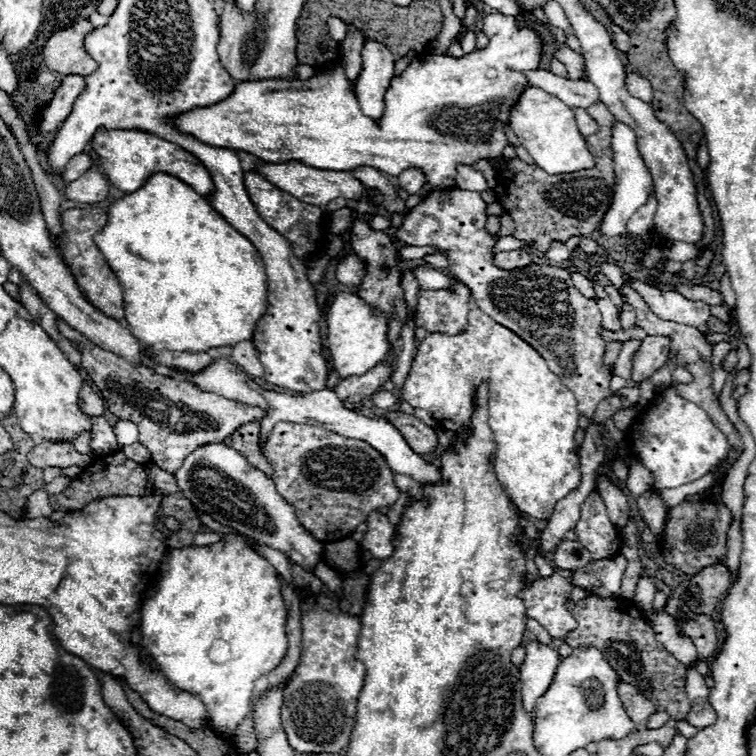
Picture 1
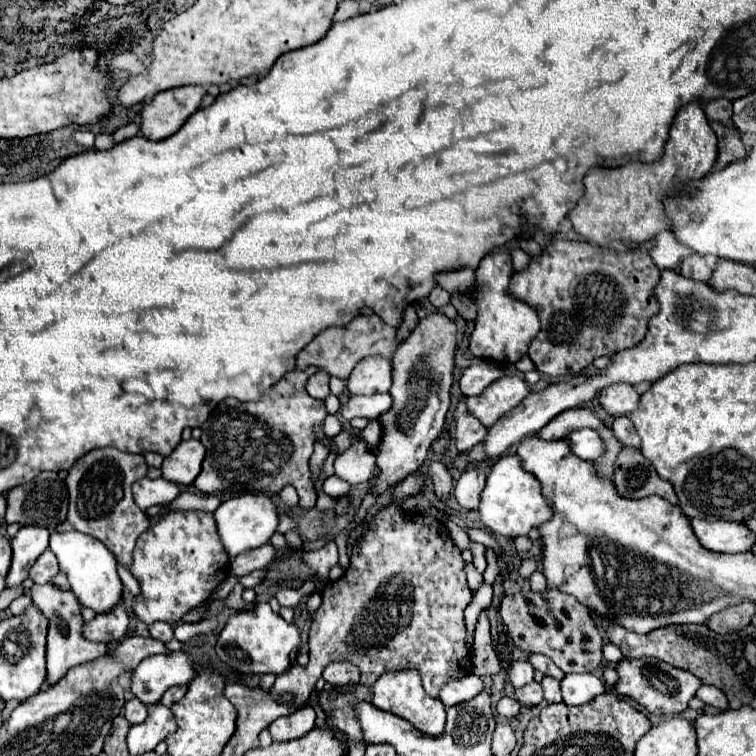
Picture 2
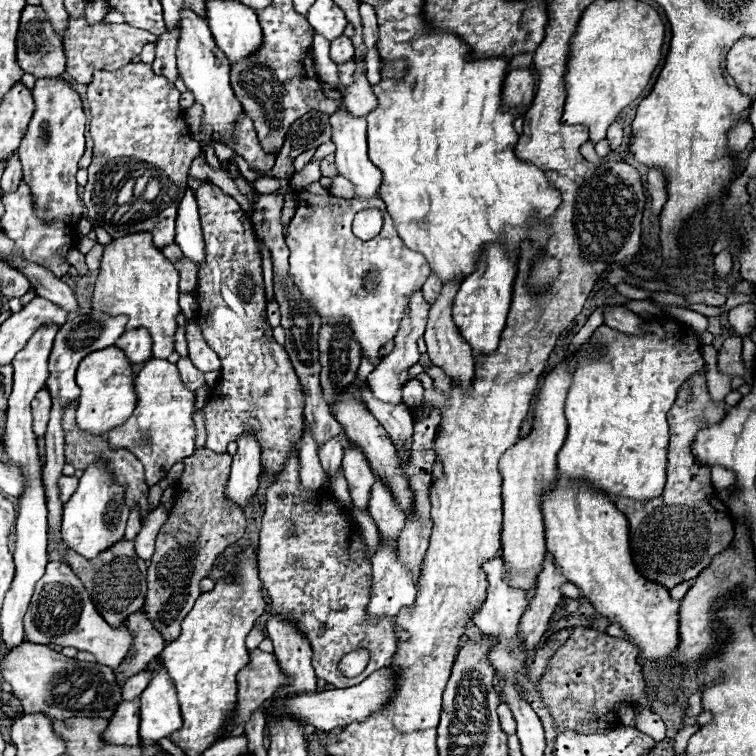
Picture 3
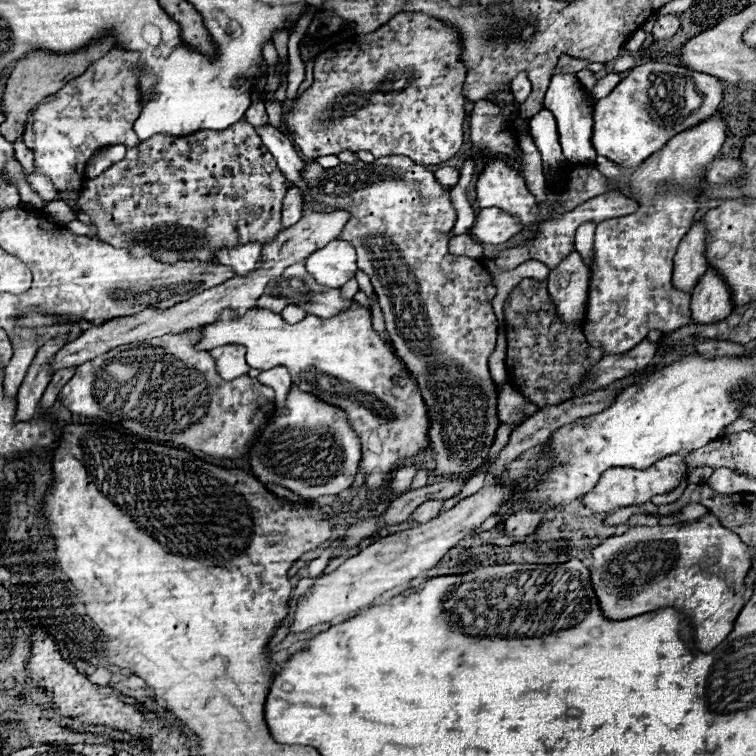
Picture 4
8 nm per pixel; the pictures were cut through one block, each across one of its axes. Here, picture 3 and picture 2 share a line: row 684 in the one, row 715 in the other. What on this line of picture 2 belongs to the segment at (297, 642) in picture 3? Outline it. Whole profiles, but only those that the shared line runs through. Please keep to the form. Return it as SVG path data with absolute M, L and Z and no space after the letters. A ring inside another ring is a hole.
M310 706L298 708L296 712L284 716L284 718L276 718L268 730L272 734L274 740L278 742L286 742L286 740L296 740L302 738L304 734L308 734L314 728L314 720L316 720L316 712Z

